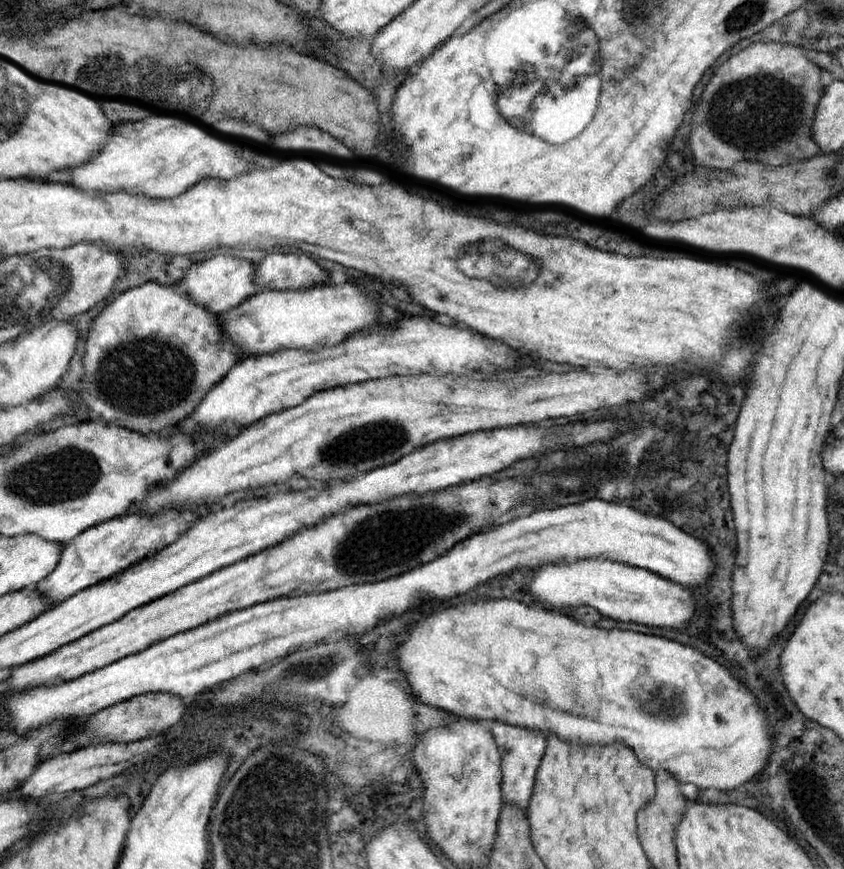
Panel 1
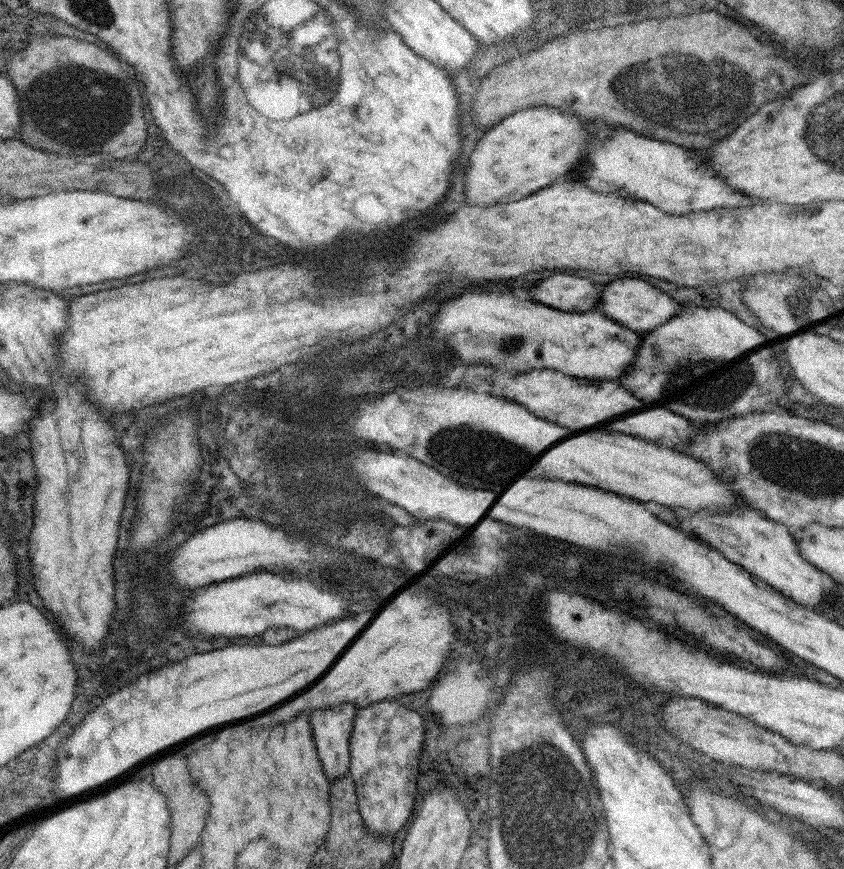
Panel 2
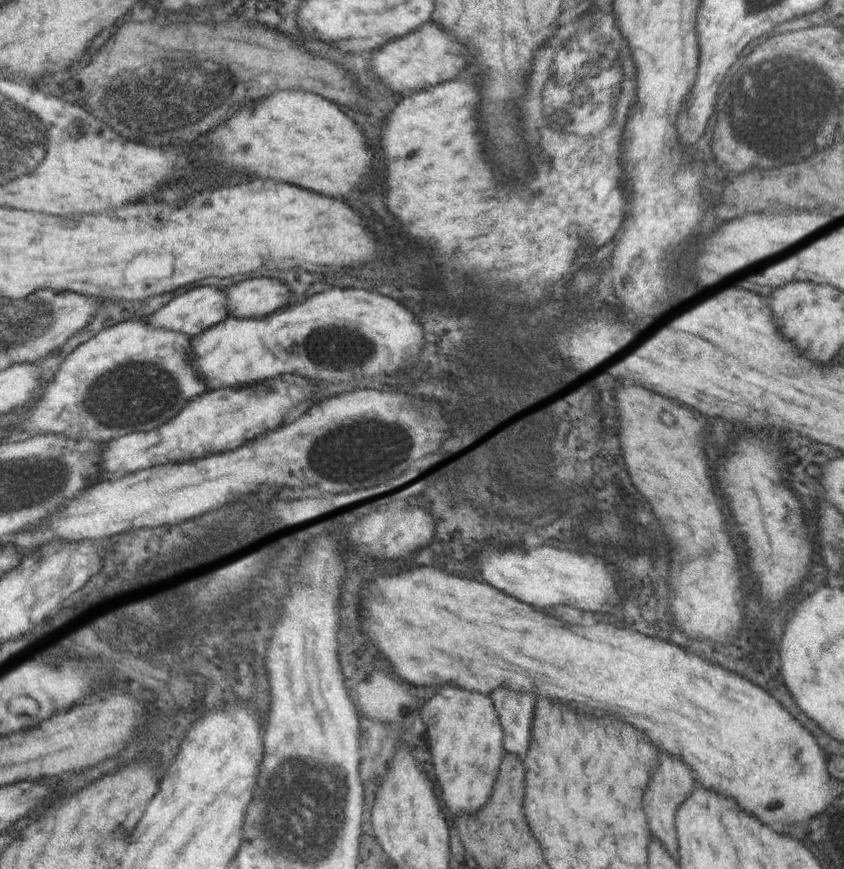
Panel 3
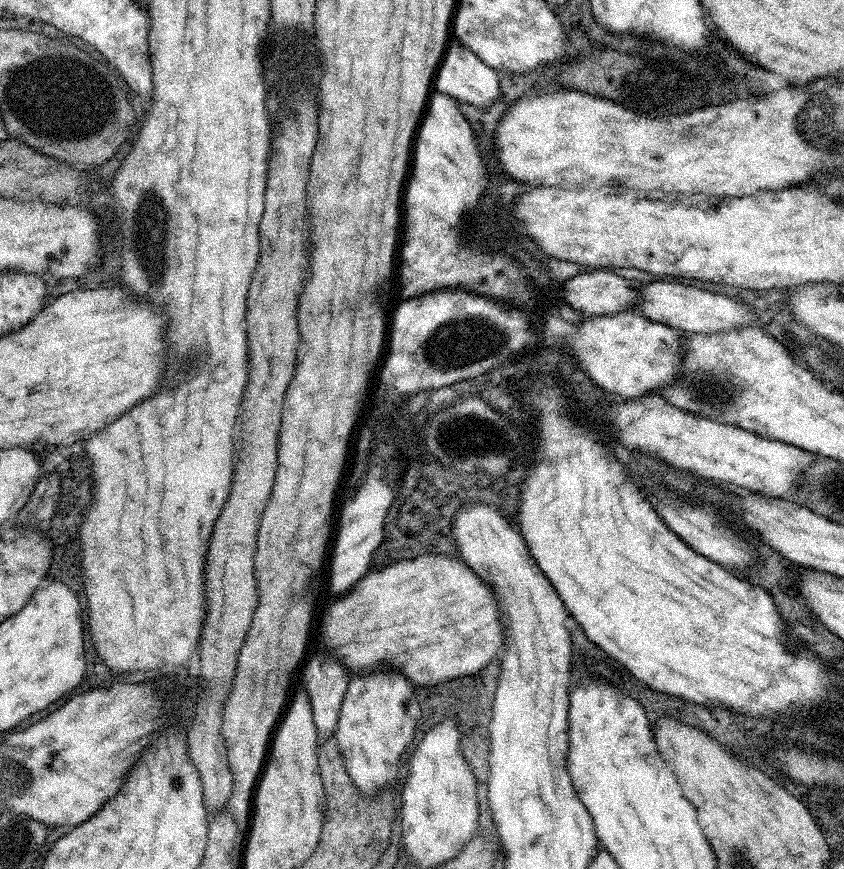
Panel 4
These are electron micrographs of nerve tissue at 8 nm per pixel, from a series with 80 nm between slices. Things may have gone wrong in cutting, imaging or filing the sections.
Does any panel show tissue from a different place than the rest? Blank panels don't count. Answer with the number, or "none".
none

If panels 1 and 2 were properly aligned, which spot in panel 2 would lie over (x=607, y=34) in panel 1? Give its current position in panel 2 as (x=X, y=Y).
(x=229, y=21)

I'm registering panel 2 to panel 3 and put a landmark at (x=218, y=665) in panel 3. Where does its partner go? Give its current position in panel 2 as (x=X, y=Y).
(x=612, y=669)

